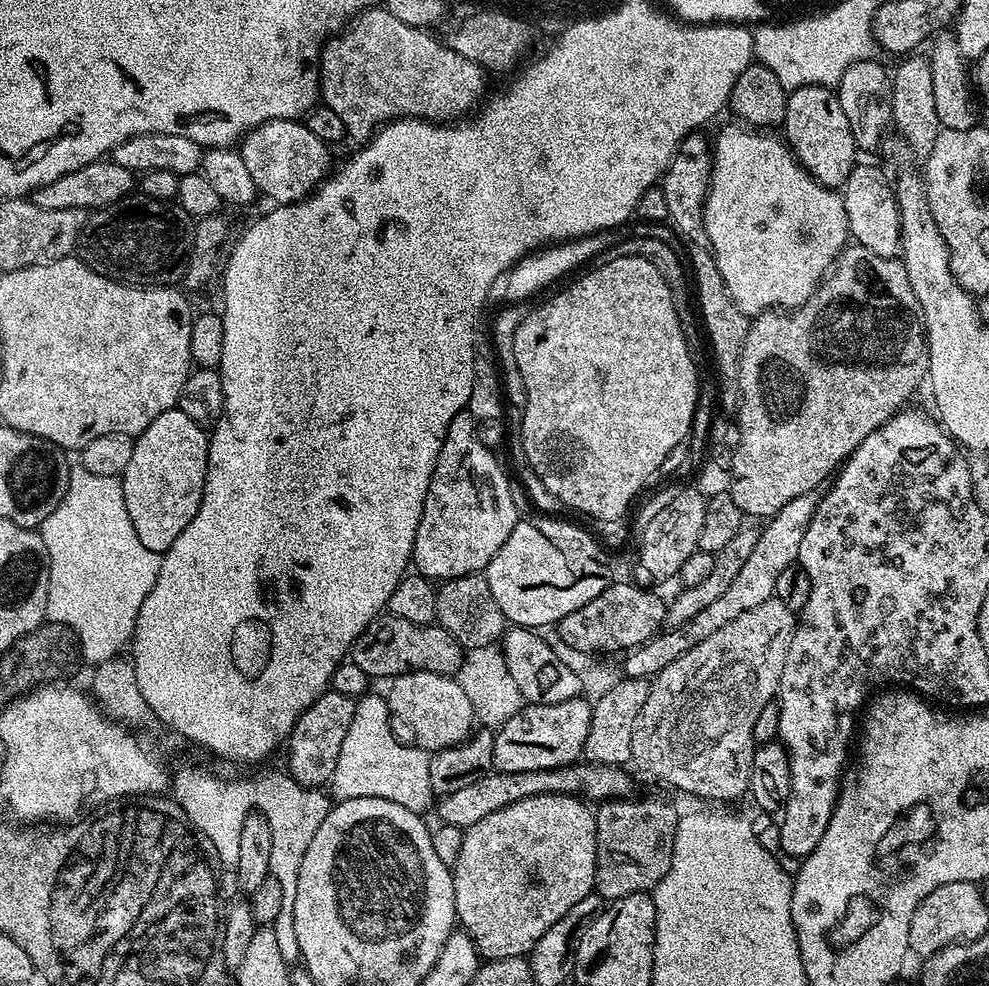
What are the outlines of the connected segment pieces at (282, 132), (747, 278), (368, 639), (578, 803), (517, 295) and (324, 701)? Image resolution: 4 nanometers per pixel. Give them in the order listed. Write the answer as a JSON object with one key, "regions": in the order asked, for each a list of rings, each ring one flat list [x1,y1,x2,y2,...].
{"regions":[[[271,120,252,129,242,137,238,151,250,178,254,178,257,193,269,196,273,205,296,204,305,200,324,183,329,175,329,145,310,134,307,123,300,120]],[[740,122,731,123,732,124,726,125,725,128,717,134,716,140,714,136,714,151,712,152,712,181,708,184,708,196,706,197,706,199,704,199,704,229,706,230,706,234,708,235,707,247,710,249,712,257,716,260,716,265,718,266,718,274,722,274,722,282,726,282,726,290,734,298,734,302,738,306,738,310,742,310,744,312,744,315,749,318,755,318,759,316,760,313,775,309,777,306,784,310,791,310,793,308,799,307,801,304,804,304,805,301,811,299,812,293,815,292,817,284,819,284,820,281,824,279,829,269,831,269,833,265,835,265,840,253,844,251,846,245,849,243,850,235,848,231,844,197,839,191,837,191,837,189,827,188,826,186,822,186,820,183,818,183,817,180,813,176,811,176,807,172,807,170,805,170,803,166,799,164,798,161,796,161,796,156,794,155,794,153,792,153,792,149,788,147,787,143,785,143,785,141,781,139,779,135,773,134,768,130,757,130,751,126,745,126]],[[381,614,373,618,366,630,362,630,362,634,358,634,352,643,350,660,369,678,393,678,410,671,430,671,432,674,455,677,464,662,465,653,454,634,435,622,415,624,406,622,406,618]],[[547,792,530,798,522,798,502,810,494,810,494,814,486,814,482,822,474,822,474,826,463,829,462,851,458,853,452,868,456,919,462,925,463,931,467,932,476,943,476,948,485,961,501,960,511,956,527,957,532,947,538,942,538,938,542,938,542,934,546,934,546,930,550,930,550,926,554,926,558,918,565,916,570,906,582,902,582,898,593,895,596,886,596,813,587,806,589,807,579,795]],[[604,229,598,233,575,237,528,253,494,280,491,284,489,299,494,302,495,300,498,301,498,304,521,303,520,300,532,297,540,290,570,273,574,268,608,249,614,242,614,236,615,233,611,229]],[[329,690,321,694,296,719,296,724,292,727,292,733,286,741,286,749,288,748,287,775,307,788,323,789,331,781,355,706,356,700,353,697]]]}

